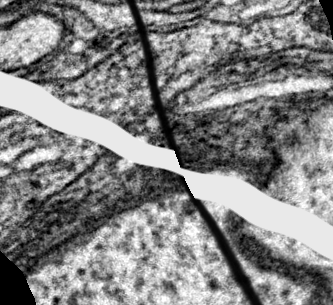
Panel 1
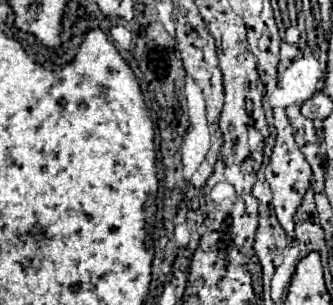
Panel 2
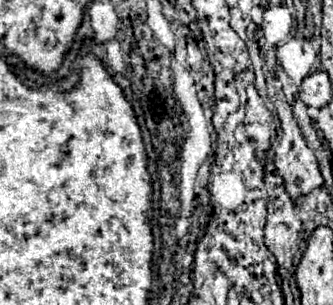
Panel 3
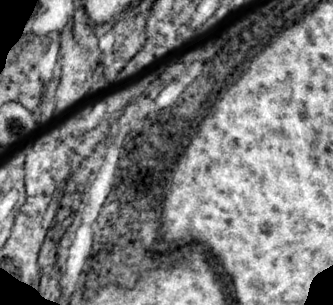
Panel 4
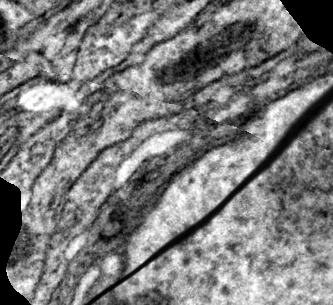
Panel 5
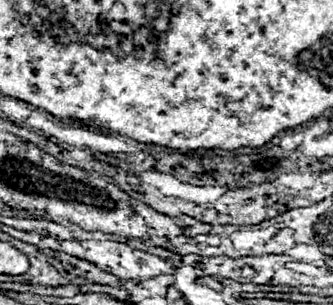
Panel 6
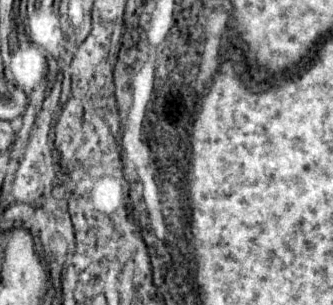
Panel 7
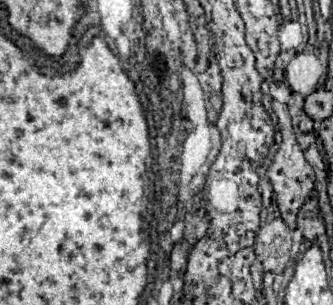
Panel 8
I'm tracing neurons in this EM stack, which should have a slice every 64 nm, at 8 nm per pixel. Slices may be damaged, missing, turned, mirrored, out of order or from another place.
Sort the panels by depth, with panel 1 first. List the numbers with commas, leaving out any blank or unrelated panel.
1, 4, 7, 3, 8, 2, 5, 6

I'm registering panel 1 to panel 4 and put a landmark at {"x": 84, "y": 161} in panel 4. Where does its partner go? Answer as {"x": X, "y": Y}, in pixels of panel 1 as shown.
{"x": 196, "y": 81}

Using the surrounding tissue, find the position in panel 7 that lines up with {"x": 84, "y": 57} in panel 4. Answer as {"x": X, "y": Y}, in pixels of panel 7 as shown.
{"x": 29, "y": 192}

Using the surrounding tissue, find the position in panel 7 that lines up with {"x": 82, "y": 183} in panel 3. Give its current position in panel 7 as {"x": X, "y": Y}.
{"x": 252, "y": 176}

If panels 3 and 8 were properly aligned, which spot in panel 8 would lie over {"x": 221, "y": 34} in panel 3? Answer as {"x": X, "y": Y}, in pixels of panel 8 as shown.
{"x": 231, "y": 39}

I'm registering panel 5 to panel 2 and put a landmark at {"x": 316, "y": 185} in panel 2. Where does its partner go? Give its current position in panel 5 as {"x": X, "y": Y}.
{"x": 95, "y": 15}

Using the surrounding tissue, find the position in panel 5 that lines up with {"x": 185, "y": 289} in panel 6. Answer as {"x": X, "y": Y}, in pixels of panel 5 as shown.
{"x": 64, "y": 88}

